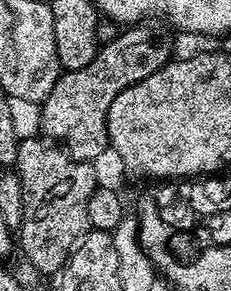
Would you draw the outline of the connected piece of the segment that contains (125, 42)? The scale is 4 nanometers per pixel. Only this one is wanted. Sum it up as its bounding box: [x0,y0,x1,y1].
[41,25,171,163]

